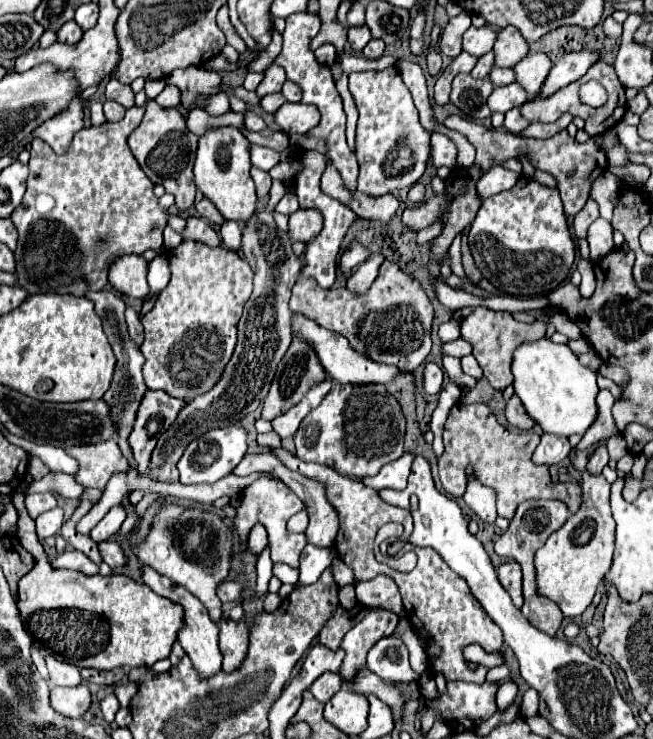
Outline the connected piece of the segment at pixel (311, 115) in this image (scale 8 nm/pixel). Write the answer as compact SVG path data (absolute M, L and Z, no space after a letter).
M285 103L283 107L279 107L279 113L275 111L275 123L289 135L303 135L311 131L319 123L319 119L319 111L305 103Z

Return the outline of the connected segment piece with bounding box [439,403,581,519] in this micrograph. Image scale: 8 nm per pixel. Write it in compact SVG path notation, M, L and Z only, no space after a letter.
M457 403L451 407L445 429L443 429L445 453L439 457L441 485L451 497L455 499L461 497L469 483L467 467L473 467L473 477L497 493L499 517L513 519L515 509L523 501L531 501L531 499L559 499L569 507L571 513L575 513L581 503L579 485L573 485L573 483L555 485L545 465L531 463L531 455L537 447L537 441L539 441L539 435L533 431L527 431L527 433L507 431L503 425L497 423L491 409L483 403L473 403L473 405Z

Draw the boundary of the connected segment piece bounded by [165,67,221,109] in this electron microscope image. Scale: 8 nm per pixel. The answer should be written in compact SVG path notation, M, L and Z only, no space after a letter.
M187 67L187 69L175 69L165 81L181 89L183 99L181 105L189 109L189 105L197 99L197 95L217 93L221 77L215 71L207 71L203 67Z

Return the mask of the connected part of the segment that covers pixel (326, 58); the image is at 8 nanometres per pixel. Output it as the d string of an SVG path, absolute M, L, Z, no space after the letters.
M323 43L317 51L315 51L315 57L321 61L321 63L325 63L325 65L333 65L333 61L335 61L335 47L331 45L331 43Z

